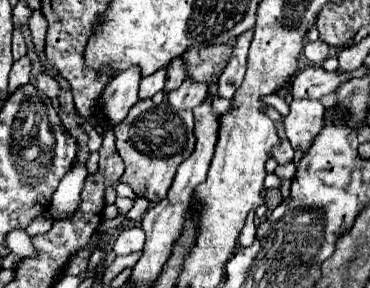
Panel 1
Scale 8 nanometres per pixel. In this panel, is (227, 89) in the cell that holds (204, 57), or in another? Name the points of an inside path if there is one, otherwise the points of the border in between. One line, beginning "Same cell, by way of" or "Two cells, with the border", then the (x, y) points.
Two cells, with the border (217, 82), (224, 68), (227, 68), (228, 60), (231, 59), (233, 52), (232, 44)

